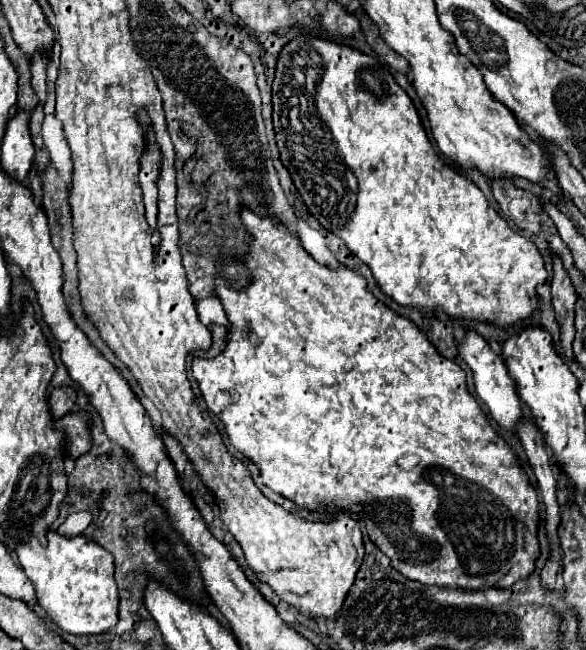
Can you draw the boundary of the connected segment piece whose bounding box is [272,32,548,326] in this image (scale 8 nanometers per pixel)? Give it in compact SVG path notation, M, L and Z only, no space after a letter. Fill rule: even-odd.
M312 32L298 34L288 44L284 44L278 54L276 74L274 74L274 82L272 82L272 120L274 120L274 132L276 132L276 144L280 150L280 160L288 168L292 182L298 188L310 214L326 230L338 234L344 240L344 244L352 252L356 252L356 256L362 262L366 262L370 266L370 270L384 294L388 294L402 306L416 306L426 312L434 312L434 308L440 306L446 316L490 320L490 322L496 322L498 326L510 326L518 320L532 316L532 312L536 312L536 306L538 306L536 286L540 282L546 282L546 276L548 276L542 254L538 252L538 248L534 246L534 242L530 238L520 236L518 232L514 232L508 226L508 222L504 218L500 218L500 214L488 204L486 196L472 180L468 180L464 174L460 174L458 170L448 166L446 160L436 154L436 148L430 144L410 96L396 84L392 74L378 60L374 60L372 56L368 56L352 46L322 40L320 36L316 36Z

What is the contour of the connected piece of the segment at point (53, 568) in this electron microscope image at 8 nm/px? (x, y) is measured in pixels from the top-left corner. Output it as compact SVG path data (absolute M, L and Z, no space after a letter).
M54 530L46 532L48 544L42 546L40 542L28 538L20 546L16 546L16 556L26 572L26 576L32 580L38 604L46 610L46 614L66 632L70 634L102 634L110 630L118 622L118 588L114 582L114 558L108 550L104 550L100 544L88 540L86 536L62 536Z

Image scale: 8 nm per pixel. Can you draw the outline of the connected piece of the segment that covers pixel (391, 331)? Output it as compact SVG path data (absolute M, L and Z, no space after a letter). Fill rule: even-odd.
M244 210L242 222L252 236L250 256L246 256L246 262L244 262L244 266L250 268L252 272L252 284L246 290L236 292L228 288L228 282L222 276L216 280L218 298L234 330L230 332L228 344L222 354L218 354L212 360L196 358L192 364L192 372L200 384L204 402L208 410L216 414L224 424L224 430L232 446L250 462L254 462L260 470L264 484L270 490L276 490L278 494L282 494L284 498L300 506L308 506L312 510L324 504L344 510L344 504L346 504L348 510L360 516L370 540L390 558L392 566L410 580L418 580L422 584L442 586L442 588L458 586L462 590L484 590L492 586L510 588L514 582L526 580L534 572L536 560L540 556L540 544L538 544L538 532L536 532L536 526L540 520L538 496L528 476L524 474L522 466L518 464L520 460L516 452L498 436L498 432L492 428L486 414L478 406L476 398L468 392L466 372L456 362L440 356L414 322L410 322L406 316L396 314L384 302L378 302L368 292L366 280L360 274L348 270L346 266L332 270L328 266L318 264L302 248L300 240L290 236L290 232L282 224L276 224L274 218L260 218L254 212ZM406 454L416 454L420 458L420 464L414 470L400 468L398 460Z

